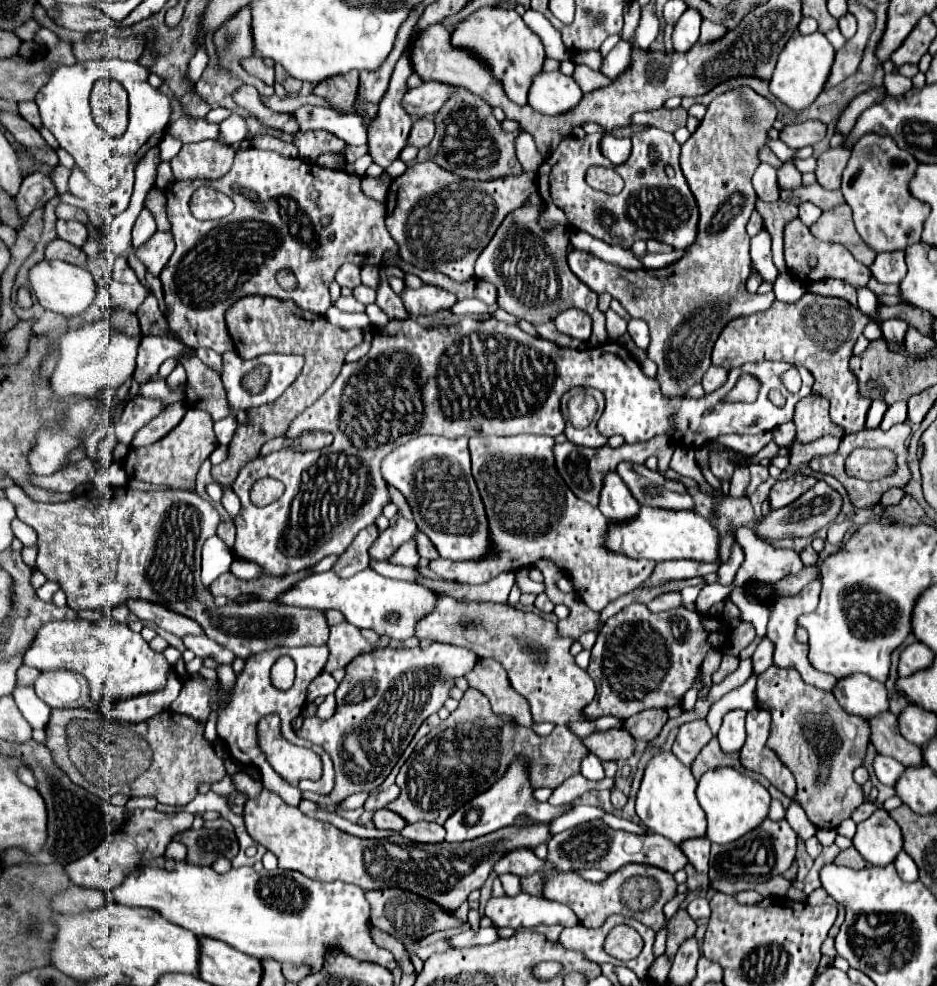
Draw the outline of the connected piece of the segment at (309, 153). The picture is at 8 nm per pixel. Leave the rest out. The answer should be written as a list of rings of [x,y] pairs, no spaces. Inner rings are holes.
[[[326,130],[296,132],[292,142],[298,146],[300,158],[308,162],[314,162],[320,154],[326,154],[326,152],[340,152],[346,146],[344,142],[340,142],[340,138],[336,138],[334,134],[328,134]]]

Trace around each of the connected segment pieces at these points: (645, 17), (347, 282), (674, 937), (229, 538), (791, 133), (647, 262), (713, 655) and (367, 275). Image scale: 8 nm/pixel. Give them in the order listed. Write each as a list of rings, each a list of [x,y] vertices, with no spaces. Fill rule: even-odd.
[[[650,2],[648,6],[642,8],[642,18],[640,18],[640,24],[638,24],[632,40],[640,48],[648,48],[654,42],[654,38],[658,36],[658,30],[660,30],[660,22],[654,16],[654,2]]]
[[[344,264],[338,272],[336,272],[336,282],[340,286],[348,286],[348,288],[356,288],[360,284],[360,266],[356,264]]]
[[[680,908],[670,920],[668,920],[668,946],[666,946],[666,954],[672,958],[678,950],[678,946],[690,938],[696,932],[694,928],[694,920],[690,918],[690,914]]]
[[[232,520],[230,522],[220,522],[218,524],[218,530],[216,530],[218,538],[222,538],[230,548],[234,544],[234,532],[236,532],[236,528],[234,528],[234,522]]]
[[[808,120],[802,124],[790,124],[780,130],[780,140],[792,148],[800,150],[804,146],[812,146],[826,136],[826,126],[818,120]]]
[[[672,250],[672,252],[668,252],[668,254],[652,254],[652,252],[646,252],[646,254],[636,256],[636,258],[640,260],[640,264],[642,264],[644,268],[664,268],[664,266],[676,262],[680,256],[682,256],[680,250]]]
[[[710,650],[708,654],[706,654],[706,658],[704,658],[704,662],[702,662],[702,676],[704,676],[704,682],[706,682],[706,688],[700,692],[700,698],[704,698],[706,694],[708,694],[708,690],[710,690],[710,686],[712,686],[712,680],[710,680],[710,676],[718,670],[718,666],[720,666],[720,660],[722,660],[722,650]]]
[[[362,266],[362,284],[376,290],[380,284],[380,268],[378,266]]]

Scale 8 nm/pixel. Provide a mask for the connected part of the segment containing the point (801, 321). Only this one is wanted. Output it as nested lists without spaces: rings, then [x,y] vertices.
[[[806,292],[792,304],[776,300],[766,312],[732,320],[716,340],[712,350],[712,364],[726,370],[740,368],[746,362],[762,360],[786,360],[794,366],[804,366],[814,376],[812,394],[824,396],[832,402],[834,424],[844,428],[844,436],[854,434],[864,428],[870,400],[860,398],[856,378],[848,370],[848,360],[852,356],[856,338],[862,334],[868,322],[868,316],[864,316],[858,308],[850,306],[842,298],[828,298]]]

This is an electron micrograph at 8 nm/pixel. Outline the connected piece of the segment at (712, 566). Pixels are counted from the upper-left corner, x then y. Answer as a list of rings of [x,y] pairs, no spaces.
[[[674,560],[674,562],[660,562],[656,570],[652,572],[652,578],[644,582],[642,586],[660,586],[668,580],[684,580],[694,576],[704,576],[710,572],[716,572],[720,568],[722,560],[716,562],[696,562],[696,560]]]

